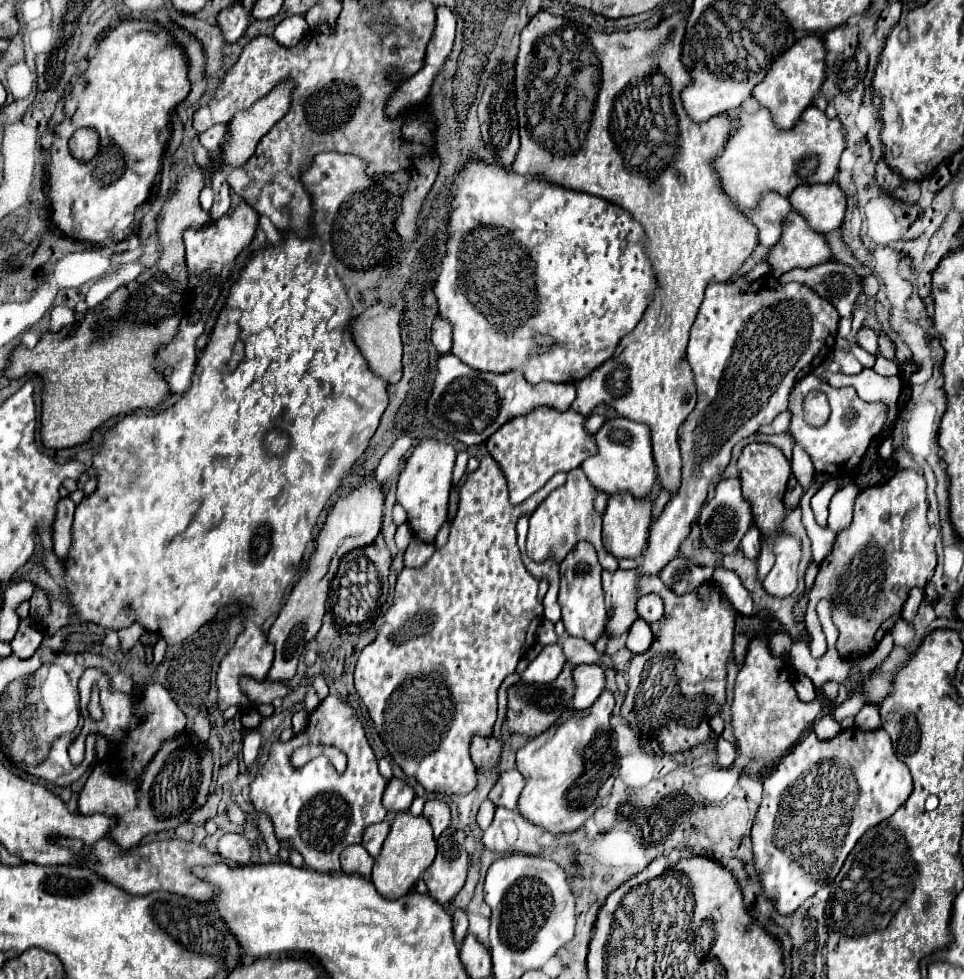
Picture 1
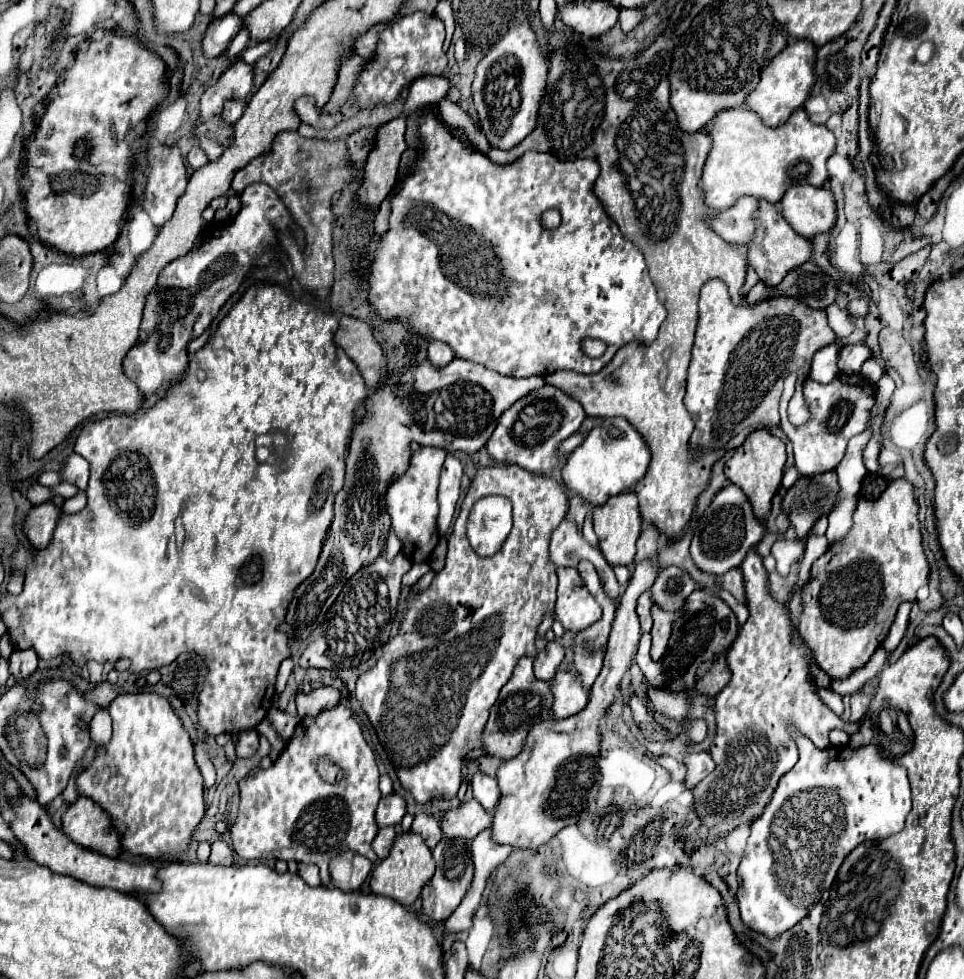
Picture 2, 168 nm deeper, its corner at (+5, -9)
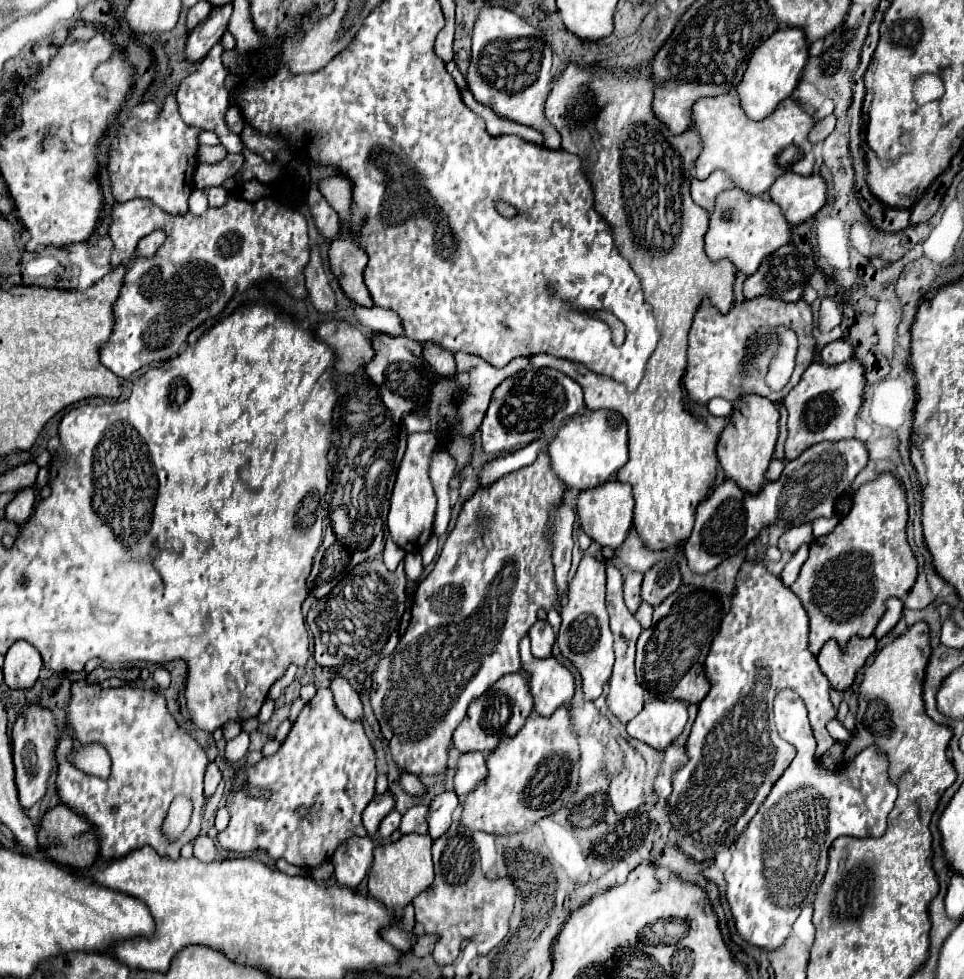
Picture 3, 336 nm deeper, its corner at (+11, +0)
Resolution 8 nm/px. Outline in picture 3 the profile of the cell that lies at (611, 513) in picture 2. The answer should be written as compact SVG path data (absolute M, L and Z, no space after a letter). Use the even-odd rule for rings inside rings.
M608 480L600 488L580 492L576 508L578 508L580 520L582 520L582 530L600 546L608 546L608 548L616 550L626 540L628 530L632 526L632 510L634 510L632 488L618 480Z

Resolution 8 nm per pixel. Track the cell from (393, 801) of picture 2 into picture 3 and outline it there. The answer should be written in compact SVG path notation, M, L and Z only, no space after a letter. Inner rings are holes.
M390 792L386 794L378 794L364 810L364 828L368 830L368 836L374 836L378 830L378 824L382 822L382 818L394 810L394 796Z

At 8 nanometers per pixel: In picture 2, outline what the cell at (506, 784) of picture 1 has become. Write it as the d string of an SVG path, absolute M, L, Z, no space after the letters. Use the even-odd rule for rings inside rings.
M476 771L472 781L472 791L474 791L474 799L486 809L486 811L494 811L494 805L498 803L498 797L500 797L500 789L498 789L498 783L494 777L482 773L482 771Z

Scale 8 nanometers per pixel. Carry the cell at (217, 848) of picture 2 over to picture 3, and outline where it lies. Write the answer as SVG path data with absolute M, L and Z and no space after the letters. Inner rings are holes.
M198 836L194 840L194 856L202 862L212 862L216 858L216 846L214 840L208 836Z

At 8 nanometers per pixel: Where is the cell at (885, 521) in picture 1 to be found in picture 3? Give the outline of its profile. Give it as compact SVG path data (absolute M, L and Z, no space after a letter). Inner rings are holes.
M878 474L876 480L866 482L854 494L850 512L840 520L840 524L826 536L816 538L810 546L810 556L804 562L798 580L790 586L792 592L800 598L802 606L810 618L810 652L818 654L828 640L836 640L840 648L848 646L852 636L868 638L874 634L880 618L886 612L888 598L902 598L916 582L918 562L906 538L908 522L908 504L906 490L894 478L894 474Z

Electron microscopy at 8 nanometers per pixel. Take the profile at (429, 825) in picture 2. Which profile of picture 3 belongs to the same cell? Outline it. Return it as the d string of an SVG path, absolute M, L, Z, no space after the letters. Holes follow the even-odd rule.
M416 804L412 806L404 816L402 816L402 822L400 822L400 832L402 834L428 834L428 806L424 804Z

